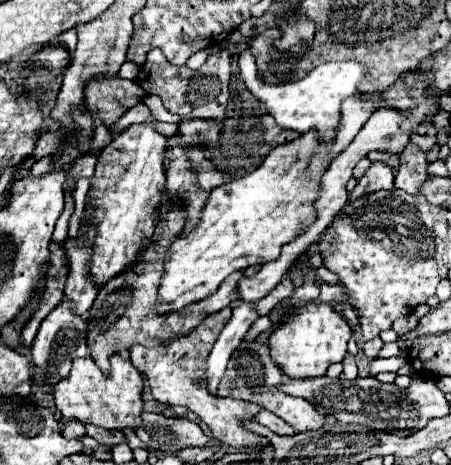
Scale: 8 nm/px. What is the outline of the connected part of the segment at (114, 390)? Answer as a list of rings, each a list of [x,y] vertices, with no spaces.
[[[111,355],[111,371],[103,375],[93,359],[81,357],[73,359],[71,373],[55,385],[55,405],[61,411],[63,421],[75,417],[83,423],[95,423],[105,429],[135,429],[141,425],[141,391],[143,375],[133,367],[129,359],[123,359],[121,355]]]

